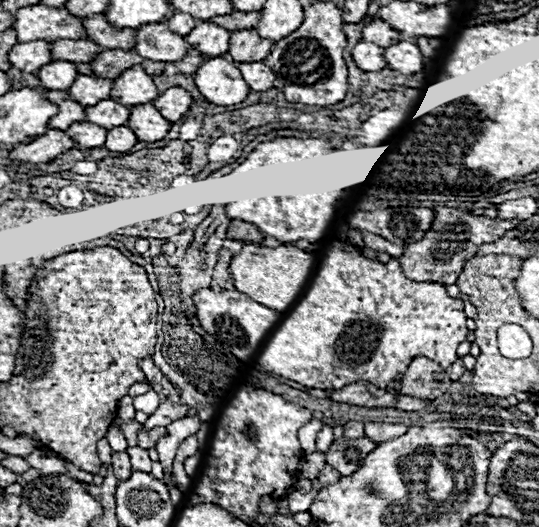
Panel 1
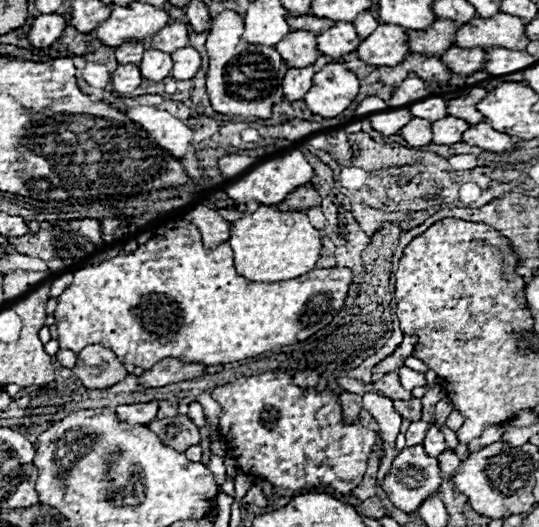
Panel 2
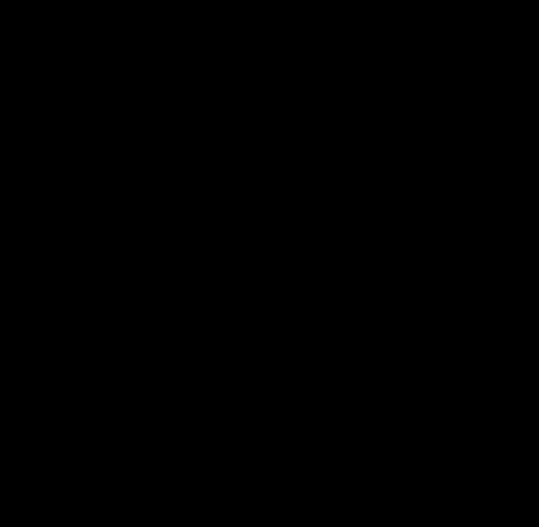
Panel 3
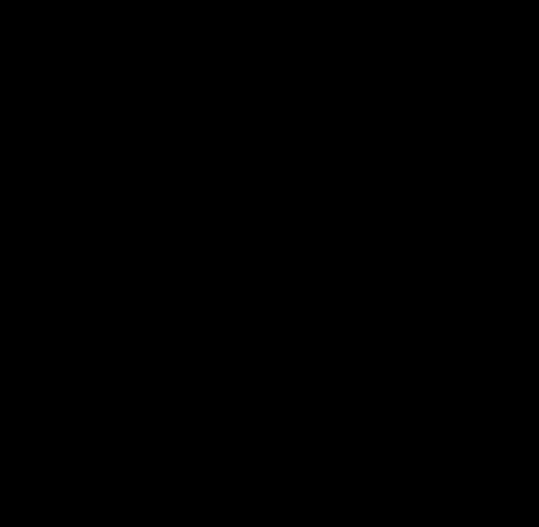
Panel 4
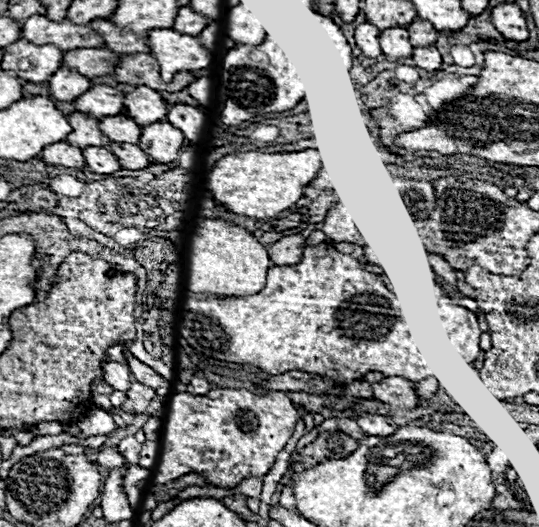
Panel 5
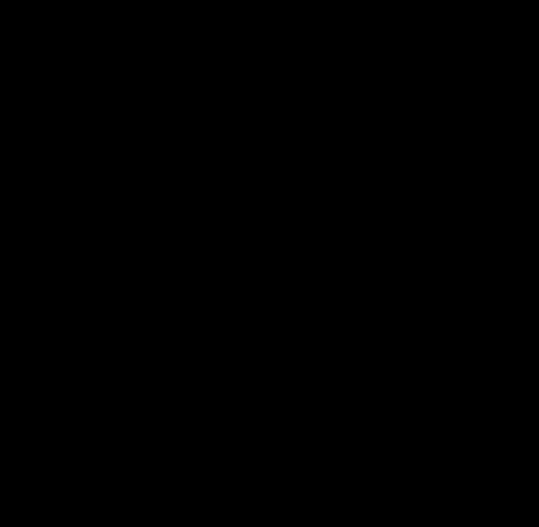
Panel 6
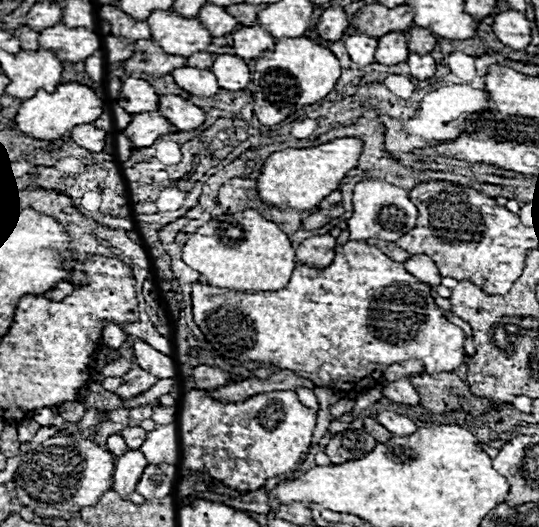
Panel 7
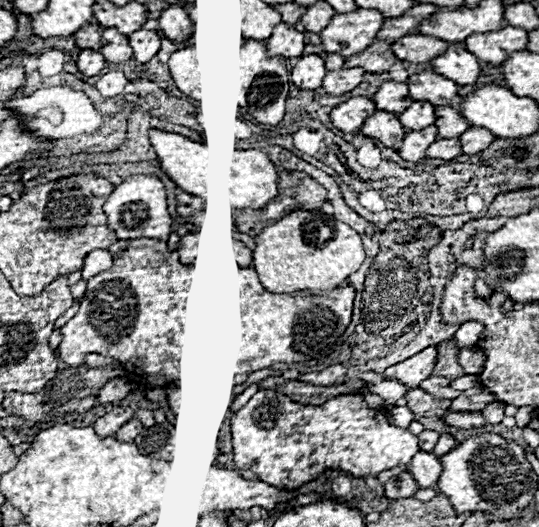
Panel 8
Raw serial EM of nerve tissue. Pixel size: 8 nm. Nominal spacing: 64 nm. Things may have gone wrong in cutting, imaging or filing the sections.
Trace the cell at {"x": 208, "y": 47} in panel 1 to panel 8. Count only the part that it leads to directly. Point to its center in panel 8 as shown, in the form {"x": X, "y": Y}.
{"x": 317, "y": 18}

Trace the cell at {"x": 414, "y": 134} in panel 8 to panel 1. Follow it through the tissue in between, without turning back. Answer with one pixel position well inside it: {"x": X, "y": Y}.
{"x": 120, "y": 140}

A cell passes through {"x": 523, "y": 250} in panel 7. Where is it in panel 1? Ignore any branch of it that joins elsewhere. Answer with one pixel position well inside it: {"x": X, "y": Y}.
{"x": 453, "y": 240}

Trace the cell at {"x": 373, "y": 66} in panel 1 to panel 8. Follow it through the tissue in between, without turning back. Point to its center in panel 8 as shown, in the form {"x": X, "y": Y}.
{"x": 146, "y": 44}

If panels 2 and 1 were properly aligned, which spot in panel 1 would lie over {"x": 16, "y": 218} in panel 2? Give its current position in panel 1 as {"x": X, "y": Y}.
{"x": 512, "y": 204}

